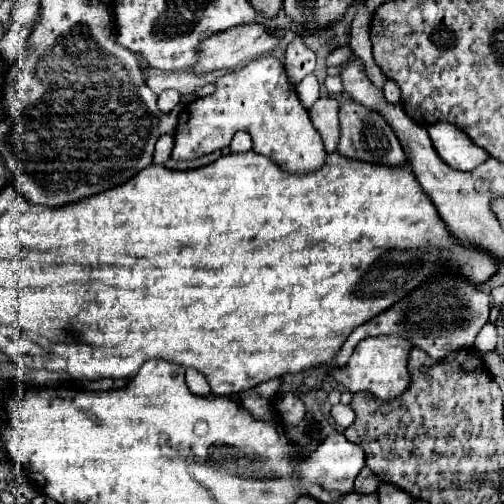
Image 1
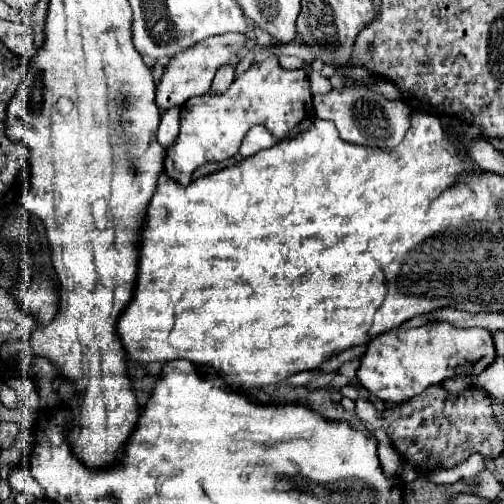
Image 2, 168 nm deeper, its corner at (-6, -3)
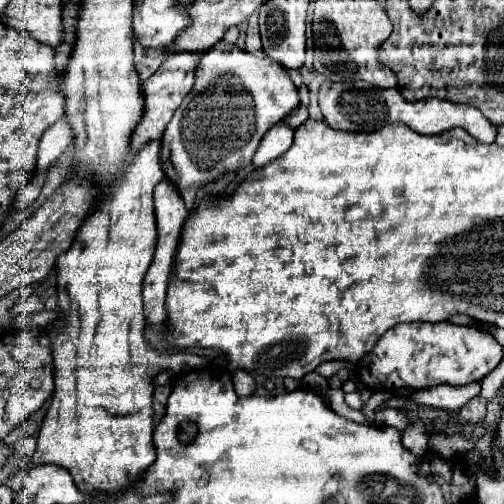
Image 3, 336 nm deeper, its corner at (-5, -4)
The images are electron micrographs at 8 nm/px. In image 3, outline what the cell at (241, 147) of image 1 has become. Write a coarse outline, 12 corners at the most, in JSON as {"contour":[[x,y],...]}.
{"contour":[[275,124],[261,138],[253,160],[267,166],[293,144],[293,128]]}

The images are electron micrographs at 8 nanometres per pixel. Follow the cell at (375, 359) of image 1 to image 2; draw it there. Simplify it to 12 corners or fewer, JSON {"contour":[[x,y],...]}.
{"contour":[[450,323],[370,341],[360,385],[400,405],[482,373],[492,333]]}

